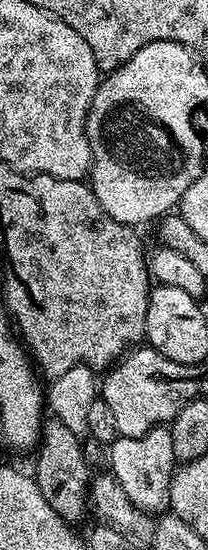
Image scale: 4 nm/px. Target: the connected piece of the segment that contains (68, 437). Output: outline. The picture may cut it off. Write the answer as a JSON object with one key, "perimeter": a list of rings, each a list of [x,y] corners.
{"perimeter":[[[51,417],[43,424],[41,438],[34,452],[35,483],[41,489],[45,501],[49,501],[56,513],[72,525],[78,524],[78,519],[89,511],[88,491],[93,475],[87,472],[87,459],[83,456],[82,445],[81,439],[74,436],[68,426]]]}

